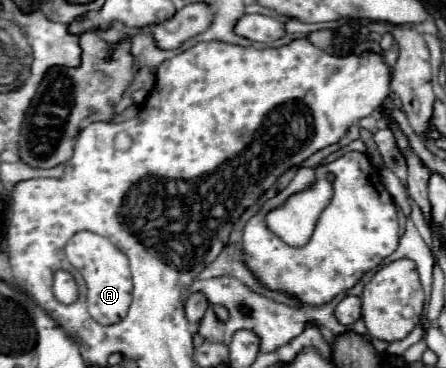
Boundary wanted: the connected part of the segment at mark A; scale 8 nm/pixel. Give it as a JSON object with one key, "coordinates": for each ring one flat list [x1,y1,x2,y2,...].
{"coordinates":[[77,232,65,248,65,254,69,258,69,262,81,272,81,276,87,282,87,306,89,306,89,314,93,320,97,320,99,324,117,324,127,316,127,308,131,306,131,276,127,276,129,272,129,262,127,256,123,256,123,252,119,252,111,240,107,240,105,236,99,236,95,232]]}

